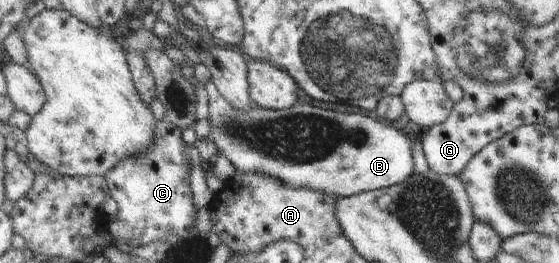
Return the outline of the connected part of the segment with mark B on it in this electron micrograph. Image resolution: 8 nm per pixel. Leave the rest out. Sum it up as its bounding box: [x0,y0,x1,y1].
[206,79,416,198]

